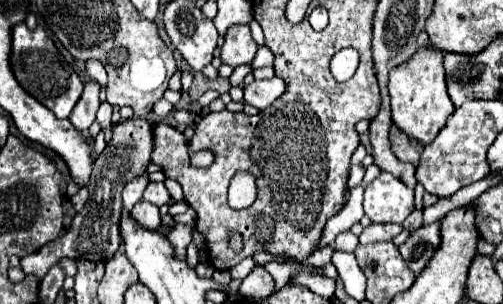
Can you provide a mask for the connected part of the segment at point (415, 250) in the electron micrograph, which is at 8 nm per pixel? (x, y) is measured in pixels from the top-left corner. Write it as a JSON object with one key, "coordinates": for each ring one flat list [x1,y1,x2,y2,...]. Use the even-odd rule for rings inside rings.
{"coordinates":[[440,221,412,231,412,237,398,249,400,249,400,255,406,259,408,267,416,275,420,275,438,247,440,247]]}

